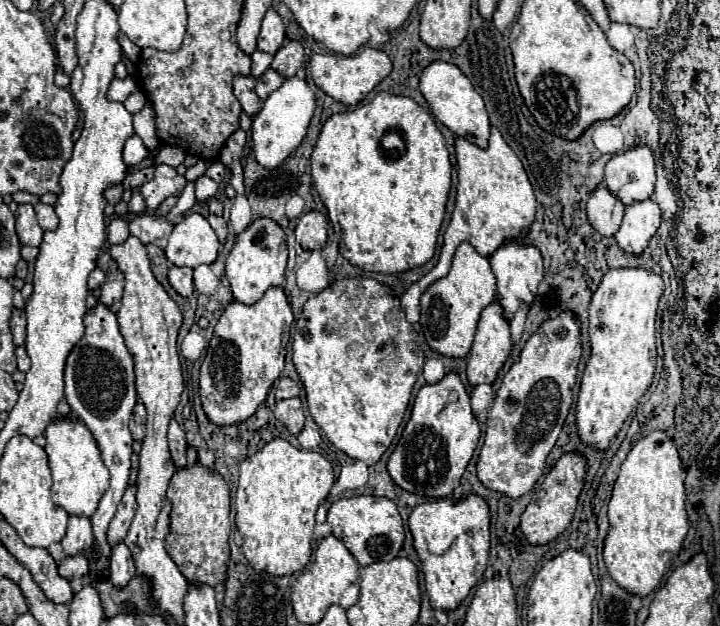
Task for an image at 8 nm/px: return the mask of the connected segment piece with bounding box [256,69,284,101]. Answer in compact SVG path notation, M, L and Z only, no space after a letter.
M268 69L268 71L258 79L258 83L256 83L256 93L258 93L260 101L266 101L266 97L268 97L272 91L276 91L282 83L284 83L284 79L282 79L276 71Z

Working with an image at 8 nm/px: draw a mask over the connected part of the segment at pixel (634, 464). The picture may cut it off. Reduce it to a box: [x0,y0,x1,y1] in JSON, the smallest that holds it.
[604,431,688,597]

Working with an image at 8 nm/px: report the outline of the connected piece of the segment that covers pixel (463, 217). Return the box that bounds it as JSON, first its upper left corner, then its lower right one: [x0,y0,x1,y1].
[400,125,536,323]

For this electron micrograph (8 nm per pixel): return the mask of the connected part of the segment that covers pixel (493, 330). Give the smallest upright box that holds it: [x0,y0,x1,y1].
[468,301,512,385]

